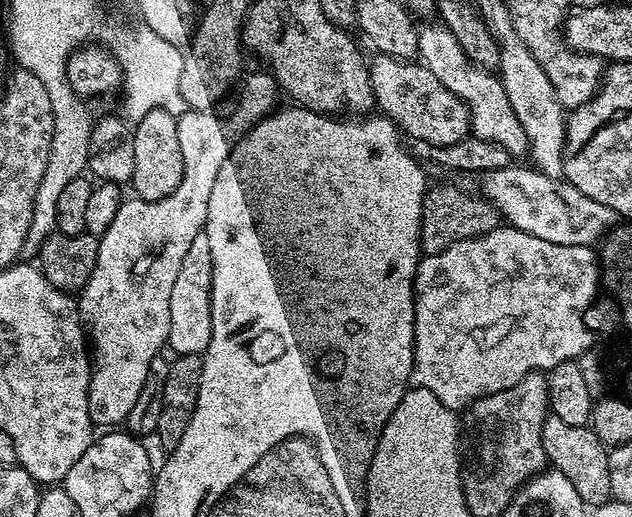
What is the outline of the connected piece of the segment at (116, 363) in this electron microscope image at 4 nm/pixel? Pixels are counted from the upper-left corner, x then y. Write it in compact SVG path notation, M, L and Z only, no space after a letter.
M187 111L184 114L177 115L178 123L176 124L176 136L180 136L180 156L184 160L184 172L180 184L176 188L176 192L172 192L172 196L164 196L164 200L152 200L145 202L143 198L134 196L123 201L118 207L116 216L112 220L112 224L108 224L108 228L97 239L97 247L92 254L92 265L89 267L89 274L85 284L80 289L78 298L78 314L82 317L82 326L86 329L86 334L90 337L90 366L88 365L88 381L86 384L86 395L88 396L88 412L90 413L90 421L95 427L104 426L102 428L118 428L121 427L122 421L133 412L134 406L139 405L138 397L140 396L140 388L144 388L150 376L150 365L154 358L159 357L163 353L164 347L167 345L170 336L170 301L172 300L172 284L176 284L176 272L180 272L180 264L184 260L185 253L192 246L192 240L196 240L198 234L203 233L206 225L206 217L208 216L208 196L212 196L212 184L216 182L216 172L219 171L218 155L212 148L199 148L193 144L196 136L200 132L201 115L195 111Z

